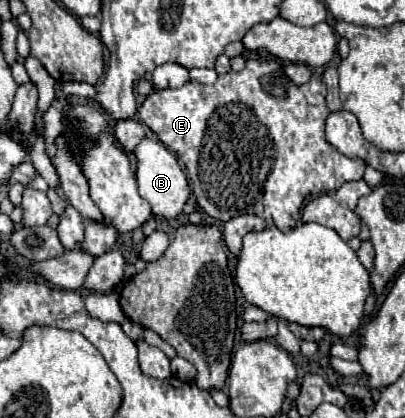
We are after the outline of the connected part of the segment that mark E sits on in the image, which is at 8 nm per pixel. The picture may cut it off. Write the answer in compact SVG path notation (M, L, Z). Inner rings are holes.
M248 59L246 69L220 75L214 85L188 81L180 89L152 91L140 107L140 119L186 167L200 211L218 221L250 213L264 217L282 231L290 231L300 219L304 199L336 191L346 181L358 181L366 169L362 159L350 159L326 143L324 121L330 115L324 101L326 94L322 75L313 74L308 83L294 85L278 61Z

